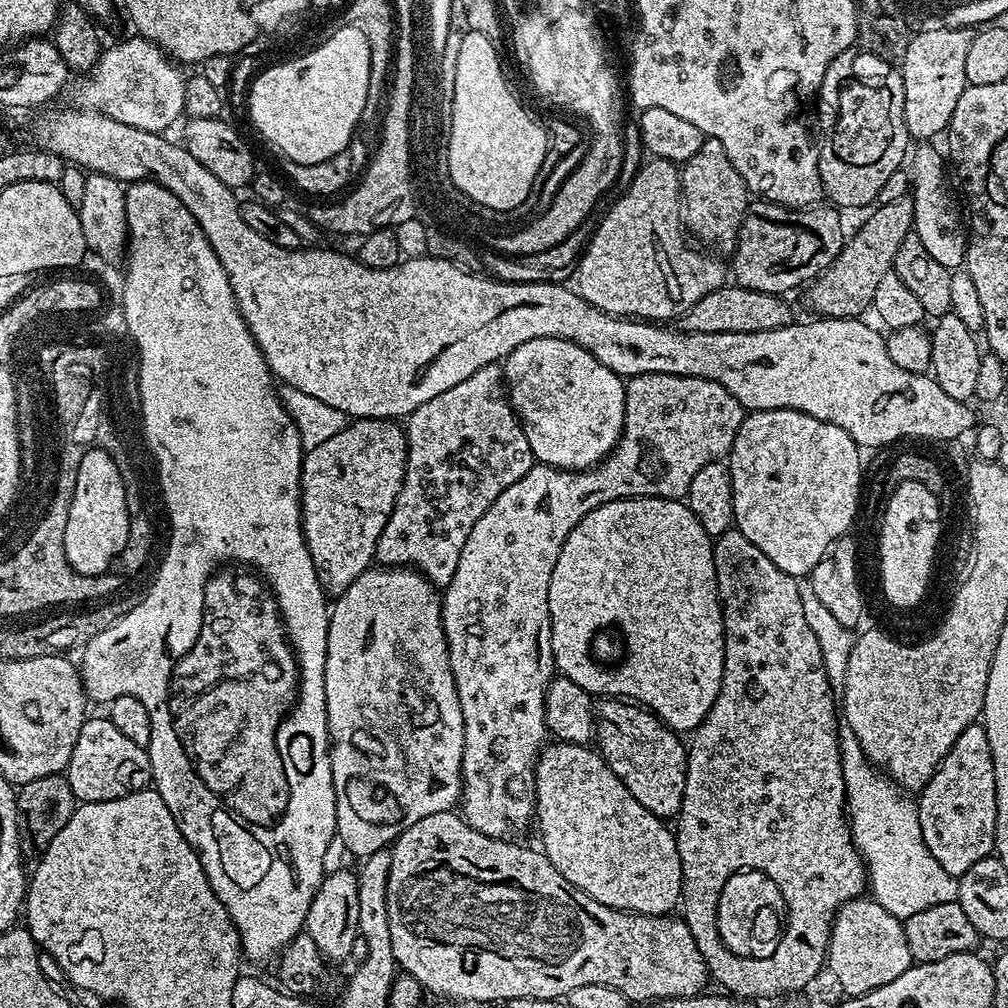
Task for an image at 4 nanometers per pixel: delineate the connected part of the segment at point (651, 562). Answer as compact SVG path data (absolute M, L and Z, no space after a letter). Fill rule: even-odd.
M632 496L628 500L611 500L594 510L590 510L590 514L586 514L582 518L582 522L578 522L578 526L574 526L574 530L570 530L566 542L562 542L562 554L558 554L558 563L554 566L554 574L550 574L548 601L550 602L552 658L555 671L559 675L570 678L570 682L578 682L578 686L582 686L582 690L586 690L594 698L623 698L629 702L635 702L651 710L673 732L677 734L691 734L695 732L696 727L706 718L710 706L714 706L714 698L718 698L718 690L722 686L722 674L724 673L724 609L720 607L720 595L716 589L716 571L714 570L714 554L712 553L713 543L713 537L709 536L706 530L702 530L702 522L698 522L698 518L694 518L694 514L690 511L684 500L667 500L657 496Z

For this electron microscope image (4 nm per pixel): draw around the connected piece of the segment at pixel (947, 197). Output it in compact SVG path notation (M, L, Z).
M928 142L921 143L920 148L911 153L910 164L912 160L912 168L910 167L910 195L912 197L912 205L914 206L914 231L918 238L922 240L926 251L940 262L942 266L951 270L956 270L963 265L964 255L968 249L968 238L965 229L962 227L962 208L954 197L948 193L948 188L944 185L944 164L946 168L946 160L940 157L940 152L936 148L931 148L933 145Z

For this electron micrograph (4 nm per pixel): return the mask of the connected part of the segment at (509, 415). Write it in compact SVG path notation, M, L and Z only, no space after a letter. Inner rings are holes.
M500 364L482 366L482 370L470 374L466 382L458 382L458 386L442 390L438 398L422 402L422 406L406 418L406 435L408 457L404 485L394 502L386 530L382 530L382 538L378 538L376 560L393 568L409 567L423 574L437 590L443 590L450 578L454 578L454 570L458 570L458 558L462 546L466 546L466 538L470 538L474 522L490 510L494 498L498 498L506 486L514 486L514 482L532 468L530 442L526 442L524 428L512 411L512 403L506 395L504 369Z

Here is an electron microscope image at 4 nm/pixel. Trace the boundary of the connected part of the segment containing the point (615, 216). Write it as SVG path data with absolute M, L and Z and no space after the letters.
M649 159L623 191L596 232L594 228L580 258L574 280L580 283L582 299L610 316L672 322L706 294L725 287L725 265L723 268L715 255L701 250L686 235L677 165L671 160Z

